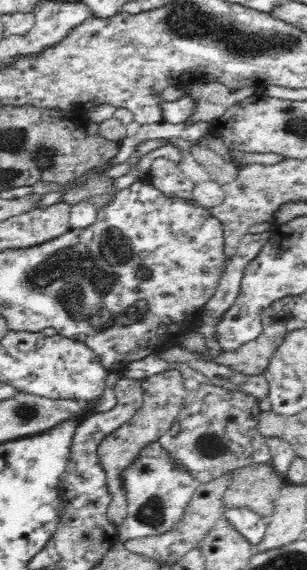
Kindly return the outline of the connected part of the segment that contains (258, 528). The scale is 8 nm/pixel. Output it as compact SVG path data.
M225 507L226 520L253 546L264 538L267 518L248 508Z

